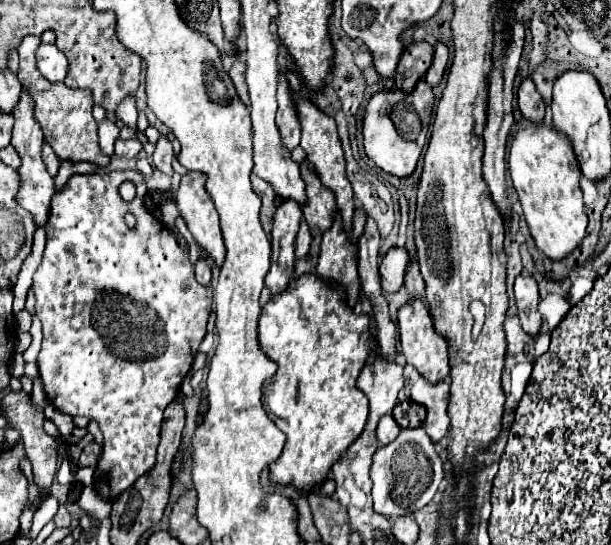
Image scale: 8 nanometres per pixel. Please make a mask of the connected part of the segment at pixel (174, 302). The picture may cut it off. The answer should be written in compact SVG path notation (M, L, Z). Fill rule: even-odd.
M123 171L123 173L103 173L103 175L73 175L65 189L61 193L53 195L51 201L51 213L49 213L49 221L45 225L47 229L47 247L43 253L43 261L37 269L37 273L33 275L33 287L35 287L35 297L37 297L37 315L43 323L43 345L41 345L41 353L37 359L39 365L39 377L45 385L45 393L49 403L53 403L59 411L75 417L75 415L85 415L89 419L95 419L103 431L105 443L103 443L103 453L99 459L99 473L95 479L97 491L105 497L105 499L113 499L119 493L123 493L127 487L131 487L131 483L135 483L135 479L139 479L143 473L147 473L153 465L155 465L155 453L157 453L157 445L159 445L159 429L161 429L161 419L163 419L163 411L169 405L169 401L173 401L179 393L181 381L183 381L183 373L189 373L193 357L197 355L197 349L205 337L205 327L209 321L209 313L211 313L211 303L213 303L213 289L211 285L203 287L195 281L193 275L193 265L189 261L189 255L185 249L181 249L181 245L177 243L175 235L171 229L167 229L163 223L159 223L153 213L147 209L145 205L145 195L147 195L147 185L145 185L145 177L141 173L135 171ZM123 181L131 181L137 187L137 195L133 201L123 201L119 195L119 183ZM125 213L133 213L137 217L137 227L129 229L123 221Z

